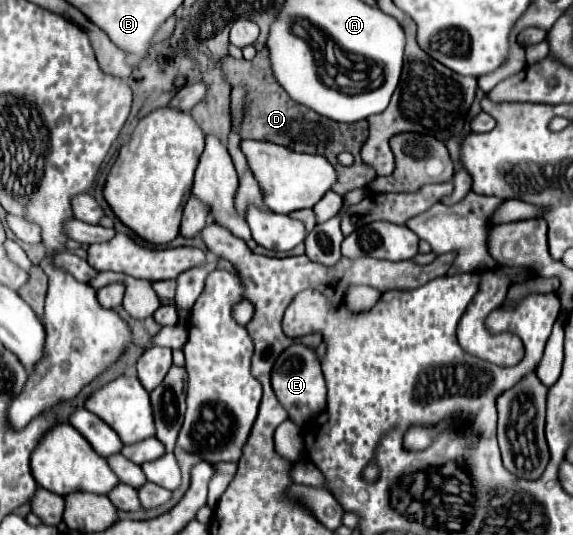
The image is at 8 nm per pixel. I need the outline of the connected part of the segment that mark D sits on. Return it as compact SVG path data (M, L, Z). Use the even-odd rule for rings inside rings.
M262 49L256 53L252 61L246 59L232 59L230 55L222 59L222 73L224 79L232 87L242 87L246 91L244 99L244 117L240 121L238 133L242 139L260 139L260 141L274 141L276 145L284 145L292 151L298 153L312 153L312 155L324 155L334 169L338 169L338 179L332 187L334 193L346 195L352 189L366 187L370 179L376 177L374 169L368 169L368 165L362 163L360 159L360 149L368 137L368 123L366 121L356 121L356 123L338 123L330 121L328 117L322 117L314 113L312 109L298 105L288 97L288 93L274 81L274 75L270 73L270 63L268 63L268 49ZM340 151L350 151L354 155L354 165L352 167L342 167L336 161L336 155Z

